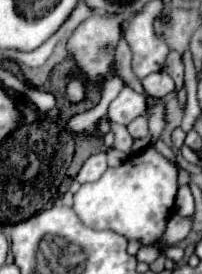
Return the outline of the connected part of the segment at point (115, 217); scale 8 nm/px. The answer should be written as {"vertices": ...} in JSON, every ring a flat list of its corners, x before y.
{"vertices":[[154,147,136,153,120,167,108,169,98,181,84,183,74,195,74,211,90,229,110,229,124,237,138,239,150,245,164,235,166,223,174,213,174,199,178,191,178,169]]}

